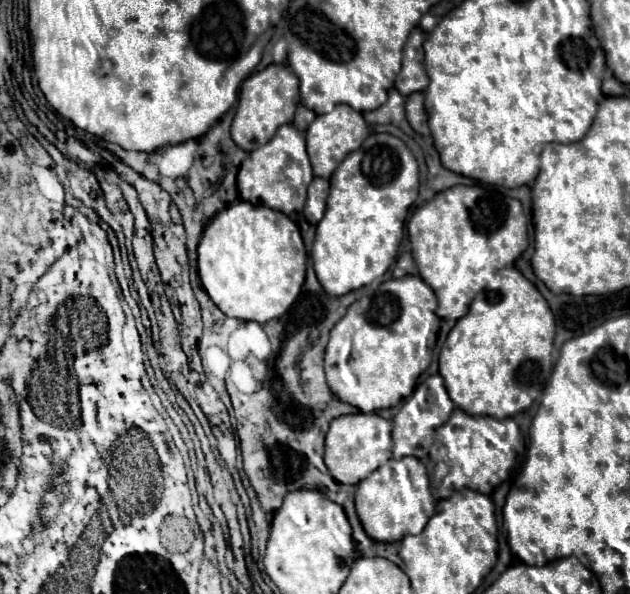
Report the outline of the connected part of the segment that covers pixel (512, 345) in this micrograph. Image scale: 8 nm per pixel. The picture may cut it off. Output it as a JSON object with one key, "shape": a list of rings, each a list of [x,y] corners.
{"shape":[[[514,267],[500,269],[496,273],[496,289],[484,289],[474,297],[468,315],[456,321],[446,339],[446,349],[440,351],[440,375],[444,377],[454,405],[470,415],[488,415],[498,419],[514,417],[528,409],[534,399],[542,395],[552,373],[554,329],[554,315],[534,283]]]}

